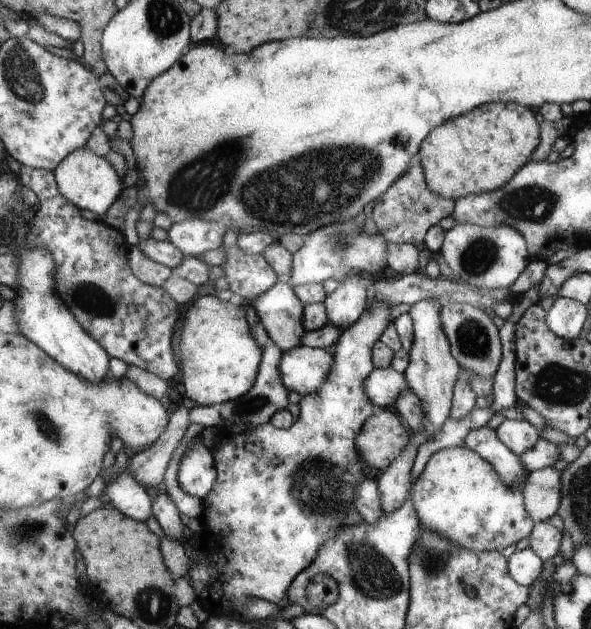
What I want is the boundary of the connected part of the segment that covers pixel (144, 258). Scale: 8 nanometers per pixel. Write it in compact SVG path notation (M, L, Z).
M130 246L129 252L132 274L136 276L140 282L147 283L155 287L163 286L163 282L173 275L171 268L164 264L157 263L149 258L139 247Z

